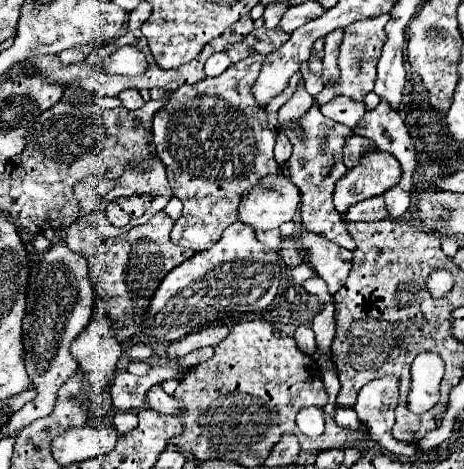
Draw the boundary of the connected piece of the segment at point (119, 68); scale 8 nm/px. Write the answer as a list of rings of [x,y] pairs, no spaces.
[[[131,45],[119,47],[105,59],[101,67],[101,73],[105,75],[143,75],[145,71],[147,71],[145,55]]]

